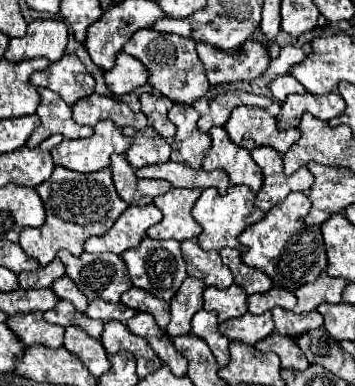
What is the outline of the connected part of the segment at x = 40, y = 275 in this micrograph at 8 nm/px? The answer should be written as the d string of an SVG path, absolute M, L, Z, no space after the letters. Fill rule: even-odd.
M55 258L51 264L35 270L35 272L21 272L17 278L19 278L19 286L23 290L31 290L31 288L47 288L61 276L65 276L65 266L59 258Z

